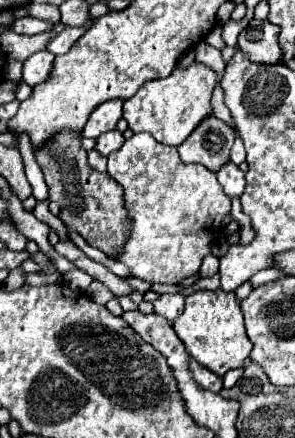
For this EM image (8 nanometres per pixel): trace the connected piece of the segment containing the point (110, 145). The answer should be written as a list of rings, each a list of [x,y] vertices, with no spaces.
[[[111,130],[111,132],[105,132],[97,138],[97,144],[95,144],[95,150],[101,154],[101,156],[107,156],[109,152],[117,150],[121,144],[125,142],[123,134],[119,130]]]

